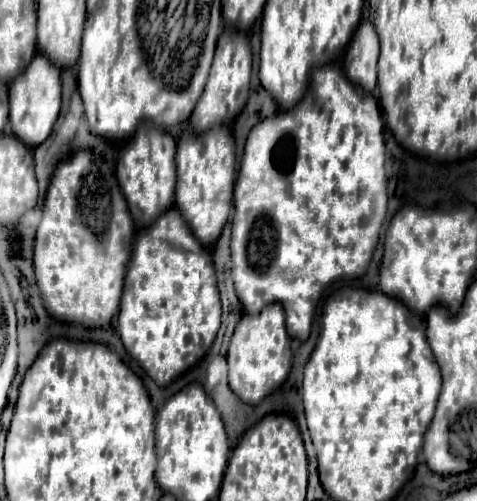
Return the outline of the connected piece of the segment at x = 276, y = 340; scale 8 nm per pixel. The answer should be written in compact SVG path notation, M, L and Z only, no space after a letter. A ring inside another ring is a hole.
M280 304L266 306L260 314L244 314L238 322L228 350L228 380L232 392L250 406L260 404L268 394L284 384L290 372L290 338L284 326L284 310Z

